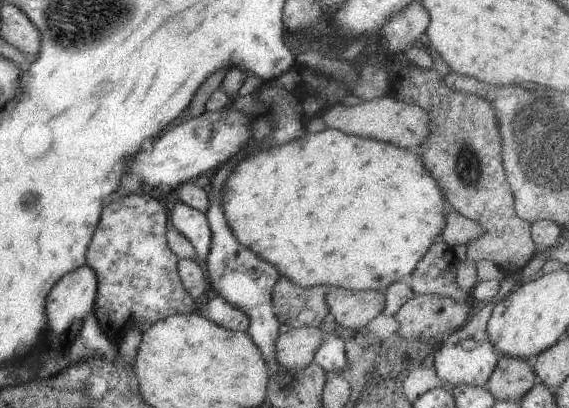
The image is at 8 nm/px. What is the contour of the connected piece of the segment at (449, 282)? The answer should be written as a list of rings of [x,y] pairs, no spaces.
[[[436,239],[408,276],[409,286],[415,295],[438,294],[457,302],[471,299],[455,280],[458,264],[453,248],[442,239]]]

